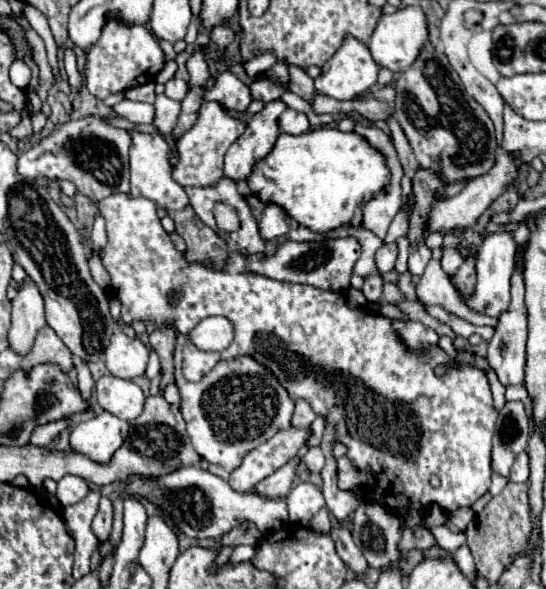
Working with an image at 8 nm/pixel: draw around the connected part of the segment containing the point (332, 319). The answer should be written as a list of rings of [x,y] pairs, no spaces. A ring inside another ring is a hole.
[[[117,193],[117,195],[109,195],[99,203],[99,211],[107,221],[107,235],[109,235],[109,243],[107,247],[101,251],[101,261],[103,267],[107,269],[107,273],[111,275],[111,289],[115,291],[117,299],[121,301],[121,319],[125,325],[133,325],[135,321],[143,321],[147,323],[155,323],[155,329],[173,325],[173,329],[177,333],[187,335],[201,319],[211,317],[211,315],[223,315],[227,317],[233,325],[235,325],[235,339],[231,343],[229,349],[219,351],[219,353],[205,353],[199,351],[197,347],[187,345],[183,349],[183,375],[189,381],[201,381],[221,359],[229,359],[229,357],[241,357],[241,355],[249,355],[255,361],[259,361],[263,367],[267,367],[277,379],[279,383],[287,389],[287,393],[291,395],[293,401],[307,401],[311,405],[311,409],[325,419],[327,425],[333,425],[335,429],[335,441],[343,443],[347,447],[347,459],[353,463],[353,467],[357,471],[365,471],[373,477],[373,481],[367,485],[367,493],[365,497],[369,501],[381,503],[389,509],[399,513],[399,511],[427,511],[431,505],[439,505],[443,511],[453,513],[461,507],[471,507],[481,495],[487,493],[489,485],[491,485],[491,437],[495,431],[495,421],[497,421],[497,409],[493,407],[493,397],[491,397],[491,387],[487,381],[487,375],[483,369],[477,369],[473,365],[459,365],[455,363],[439,345],[425,345],[419,351],[409,349],[401,337],[397,335],[397,331],[393,329],[391,321],[387,317],[383,317],[381,313],[373,313],[367,309],[355,309],[347,305],[347,297],[343,293],[335,293],[335,291],[323,291],[317,287],[309,287],[309,285],[297,285],[297,283],[281,283],[281,281],[273,281],[269,277],[261,277],[261,275],[245,275],[245,273],[229,273],[229,271],[213,271],[207,269],[201,263],[189,263],[185,259],[185,255],[181,251],[177,251],[169,239],[169,233],[163,229],[161,219],[157,217],[157,203],[153,203],[151,199],[145,197],[129,197],[129,193]],[[177,295],[177,303],[171,305],[169,297]],[[437,367],[445,367],[443,375],[437,375],[435,369]],[[431,475],[439,477],[439,487],[431,485]]]

